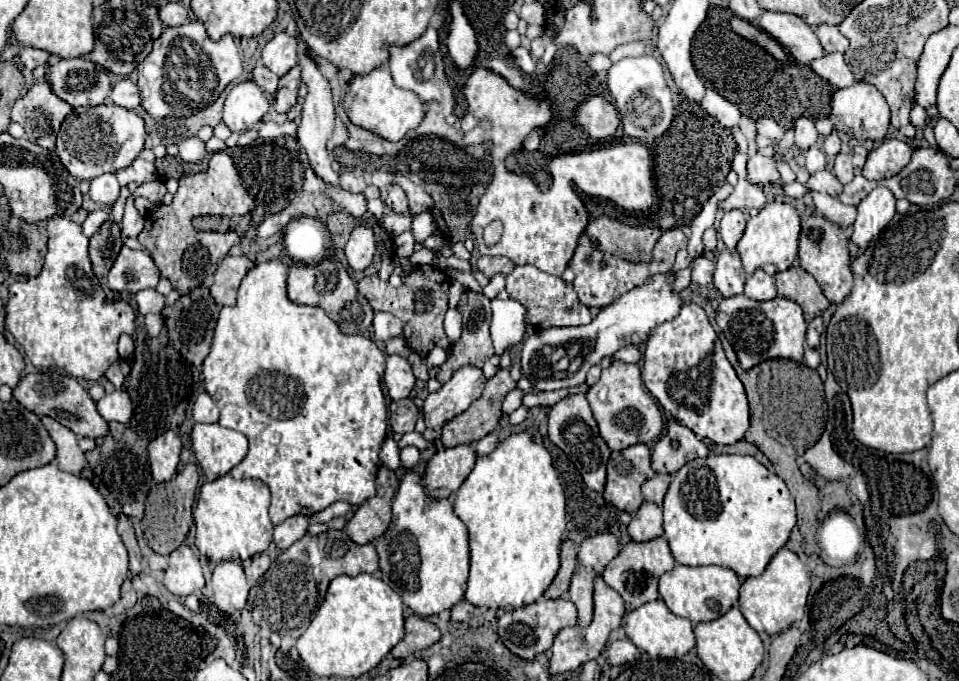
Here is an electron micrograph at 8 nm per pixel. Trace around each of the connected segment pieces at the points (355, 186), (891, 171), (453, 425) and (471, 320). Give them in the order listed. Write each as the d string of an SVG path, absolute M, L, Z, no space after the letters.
M340 173L340 187L352 193L362 193L366 189L366 183L362 177L356 177L352 173Z
M884 139L866 159L862 173L870 181L888 179L900 173L912 157L912 147L900 139Z
M498 369L498 373L490 381L486 381L480 399L472 401L472 405L464 413L442 427L440 441L444 443L444 447L476 443L484 435L494 431L502 417L502 401L512 389L516 389L516 383L510 377L510 369Z
M464 291L458 303L458 311L462 313L464 319L464 329L462 329L462 345L452 345L450 349L450 357L446 359L444 365L440 365L440 371L436 375L436 379L440 383L446 383L454 371L458 371L464 365L474 365L474 367L482 367L486 359L490 359L494 355L494 345L490 339L490 319L492 319L492 311L490 311L490 299L486 299L484 295L478 295L474 291Z

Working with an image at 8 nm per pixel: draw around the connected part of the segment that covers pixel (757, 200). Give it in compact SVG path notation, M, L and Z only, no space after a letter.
M736 155L734 159L734 169L738 171L738 185L734 187L734 191L718 203L718 207L722 211L732 211L732 209L762 209L766 205L766 195L762 189L750 185L746 181L746 155Z

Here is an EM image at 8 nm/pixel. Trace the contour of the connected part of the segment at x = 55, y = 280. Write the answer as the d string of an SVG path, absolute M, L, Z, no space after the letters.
M52 217L48 219L48 253L44 257L44 267L40 275L26 281L14 281L8 287L6 329L14 335L34 367L64 369L76 379L100 381L106 369L118 361L118 337L122 333L134 333L134 311L124 301L106 301L104 289L100 287L88 259L88 237L82 235L80 225L66 217Z

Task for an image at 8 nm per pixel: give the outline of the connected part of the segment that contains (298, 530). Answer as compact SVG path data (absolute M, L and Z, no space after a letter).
M294 515L294 517L288 517L284 523L278 523L274 527L276 547L280 551L288 549L292 543L296 543L306 535L306 527L308 527L308 519L304 515Z

